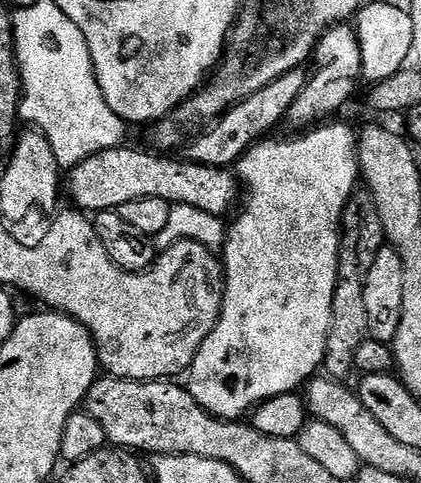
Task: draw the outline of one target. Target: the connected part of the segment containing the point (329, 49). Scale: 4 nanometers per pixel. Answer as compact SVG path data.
M343 23L340 25L333 25L328 32L322 36L320 54L326 61L330 61L327 65L319 67L315 73L307 80L304 91L300 91L300 95L296 99L296 103L292 103L290 112L288 114L289 124L306 125L302 127L310 127L315 123L326 123L331 120L333 113L338 113L350 101L350 96L354 93L354 84L357 83L358 77L363 76L362 71L362 45L358 42L358 31L353 24Z

